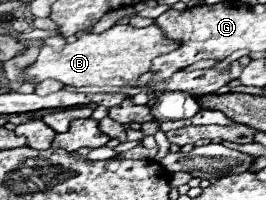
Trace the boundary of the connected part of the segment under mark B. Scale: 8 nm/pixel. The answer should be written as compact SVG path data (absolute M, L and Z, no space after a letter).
M113 25L111 29L95 35L81 33L77 41L67 43L63 49L53 49L43 45L35 63L23 69L21 79L33 85L39 85L45 79L55 79L71 87L125 87L133 85L145 71L151 67L151 59L163 53L169 53L177 47L177 41L171 41L163 35L157 25L143 29L131 25Z

